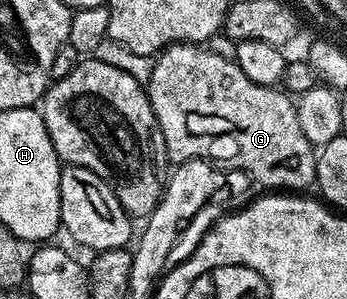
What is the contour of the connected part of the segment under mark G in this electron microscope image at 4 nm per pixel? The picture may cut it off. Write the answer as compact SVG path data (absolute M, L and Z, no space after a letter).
M172 43L155 56L156 64L154 65L154 71L150 76L146 90L150 105L154 109L154 117L162 129L164 147L168 150L169 160L173 164L179 165L188 162L190 159L207 159L228 169L244 171L248 174L248 178L252 180L253 184L260 186L261 183L264 189L275 189L280 193L300 193L305 190L303 187L311 188L316 181L317 148L302 133L295 102L283 90L276 87L263 87L254 81L250 81L250 77L246 77L246 73L242 73L242 69L236 64L235 58L228 56L227 59L226 56L219 55L216 51L207 51L208 49L207 46L194 43Z

